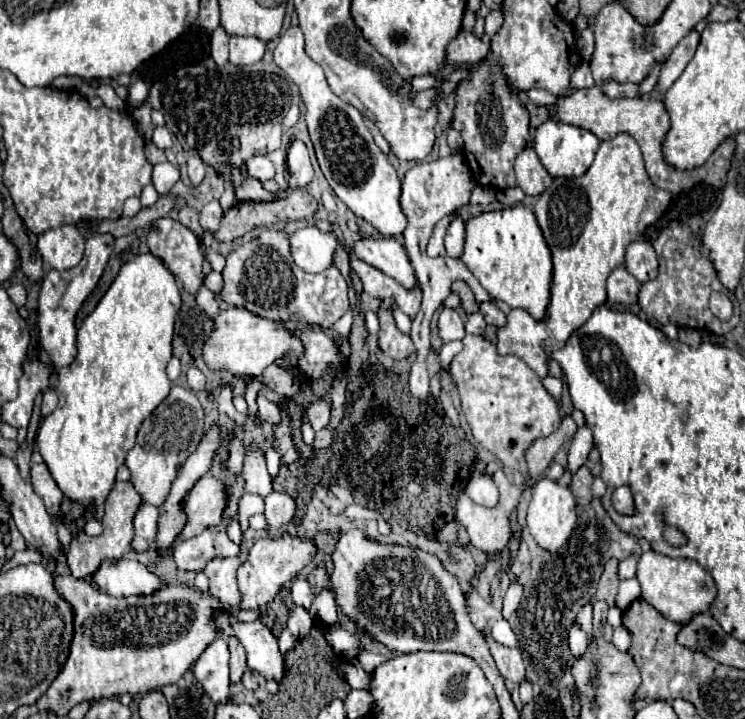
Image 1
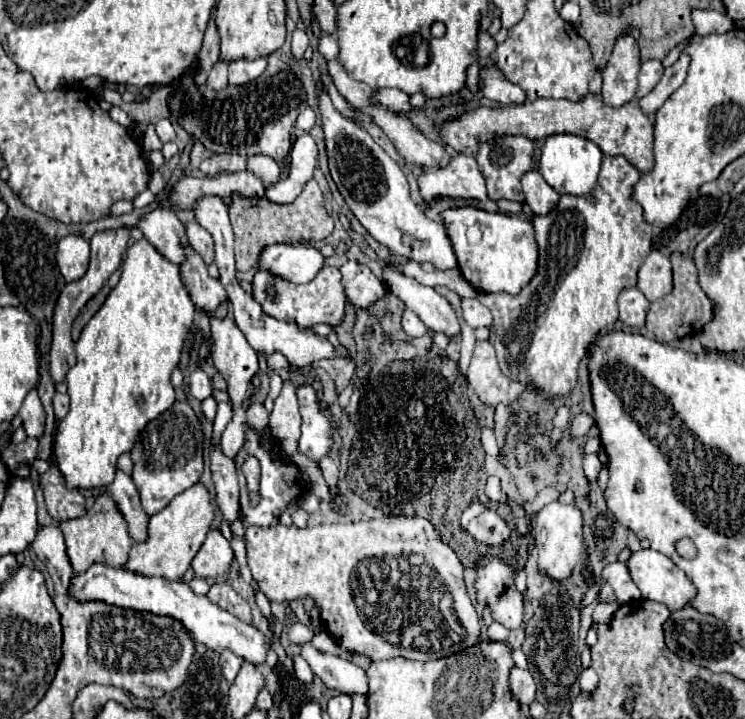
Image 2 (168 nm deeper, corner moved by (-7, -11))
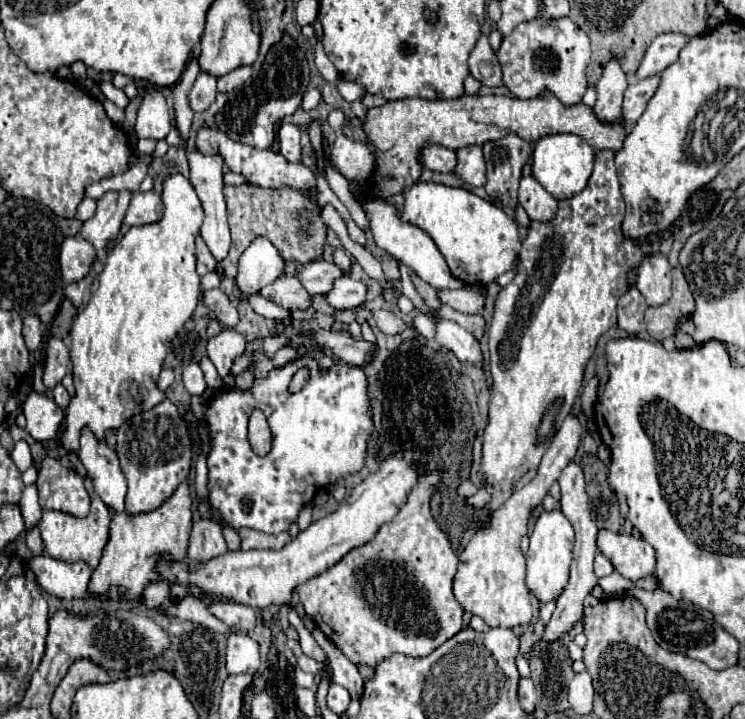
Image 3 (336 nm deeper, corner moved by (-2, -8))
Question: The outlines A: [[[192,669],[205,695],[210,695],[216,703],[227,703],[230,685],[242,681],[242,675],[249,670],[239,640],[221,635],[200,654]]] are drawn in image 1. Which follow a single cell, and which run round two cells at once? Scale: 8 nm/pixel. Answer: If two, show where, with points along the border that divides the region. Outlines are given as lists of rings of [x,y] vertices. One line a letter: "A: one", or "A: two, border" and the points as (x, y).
A: two, border (227, 639), (230, 654), (228, 677), (231, 683)

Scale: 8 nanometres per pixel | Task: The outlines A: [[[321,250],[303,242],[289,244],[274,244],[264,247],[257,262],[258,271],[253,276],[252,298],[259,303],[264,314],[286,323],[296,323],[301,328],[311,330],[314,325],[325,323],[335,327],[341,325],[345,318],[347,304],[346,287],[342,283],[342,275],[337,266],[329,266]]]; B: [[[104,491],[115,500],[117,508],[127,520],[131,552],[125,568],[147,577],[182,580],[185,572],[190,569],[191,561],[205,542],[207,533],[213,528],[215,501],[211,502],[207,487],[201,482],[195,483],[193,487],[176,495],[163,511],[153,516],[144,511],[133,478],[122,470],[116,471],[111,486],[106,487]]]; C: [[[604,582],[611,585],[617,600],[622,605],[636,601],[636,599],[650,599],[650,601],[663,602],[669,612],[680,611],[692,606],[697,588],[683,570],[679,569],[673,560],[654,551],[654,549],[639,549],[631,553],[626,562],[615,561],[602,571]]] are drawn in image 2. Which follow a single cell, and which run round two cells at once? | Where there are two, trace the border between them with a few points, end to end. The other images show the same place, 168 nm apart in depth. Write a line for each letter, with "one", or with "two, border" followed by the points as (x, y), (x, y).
A: two, border (328, 265), (306, 283), (295, 283), (271, 270), (258, 269)
B: two, border (149, 516), (146, 525), (146, 540), (144, 542), (131, 542)
C: two, border (626, 562), (630, 577), (641, 597)

